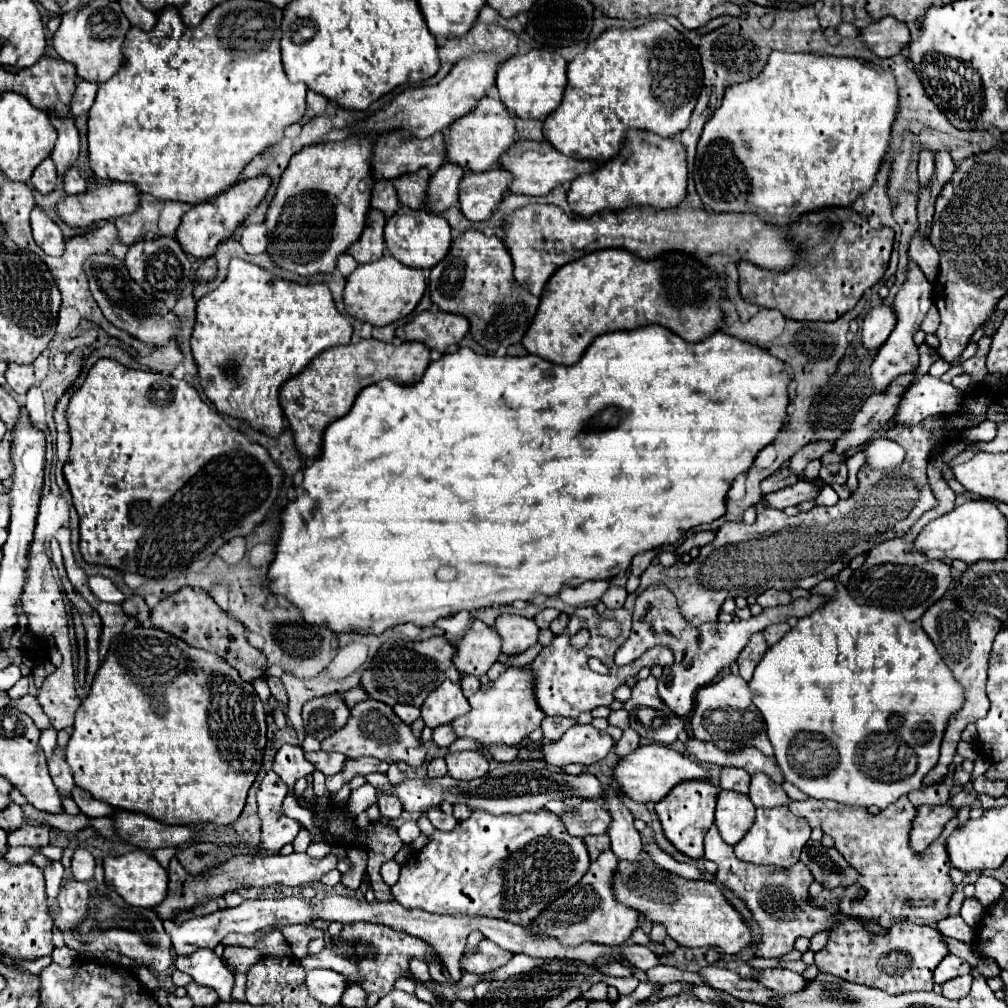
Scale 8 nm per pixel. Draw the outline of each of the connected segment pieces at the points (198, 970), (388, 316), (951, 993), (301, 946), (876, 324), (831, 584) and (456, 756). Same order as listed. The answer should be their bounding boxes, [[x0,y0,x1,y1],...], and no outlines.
[[174,950,234,1000],[344,254,426,326],[942,974,972,998],[280,924,324,958],[862,304,896,350],[811,580,836,596],[444,752,488,780]]

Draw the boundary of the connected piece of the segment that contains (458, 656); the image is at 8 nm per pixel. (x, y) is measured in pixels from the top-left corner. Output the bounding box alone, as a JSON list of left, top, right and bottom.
[452,620,500,678]

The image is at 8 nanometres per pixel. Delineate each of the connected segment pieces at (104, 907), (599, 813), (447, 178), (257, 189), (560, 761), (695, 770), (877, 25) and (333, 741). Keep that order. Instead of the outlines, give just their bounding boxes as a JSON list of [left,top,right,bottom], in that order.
[[54,880,172,972],[558,800,610,838],[426,164,464,214],[174,176,272,260],[542,724,614,768],[612,744,710,802],[862,16,910,58],[322,698,426,766]]

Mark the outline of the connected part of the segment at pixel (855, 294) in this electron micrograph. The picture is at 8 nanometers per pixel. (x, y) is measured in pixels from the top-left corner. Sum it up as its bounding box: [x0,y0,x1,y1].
[740,208,894,320]

